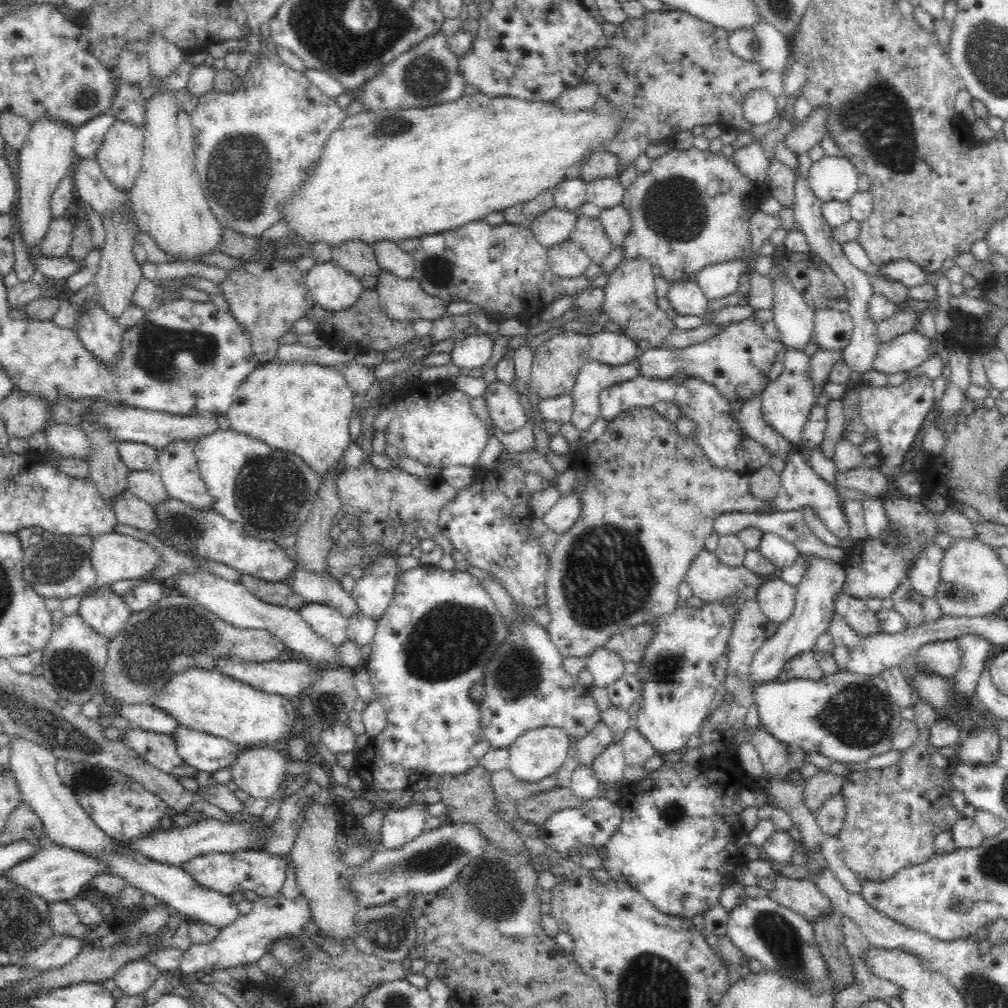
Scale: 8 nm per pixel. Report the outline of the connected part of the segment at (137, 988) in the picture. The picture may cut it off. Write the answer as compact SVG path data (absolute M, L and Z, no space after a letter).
M140 959L121 966L114 980L124 995L134 996L148 990L159 975L159 971L159 968L150 961Z

